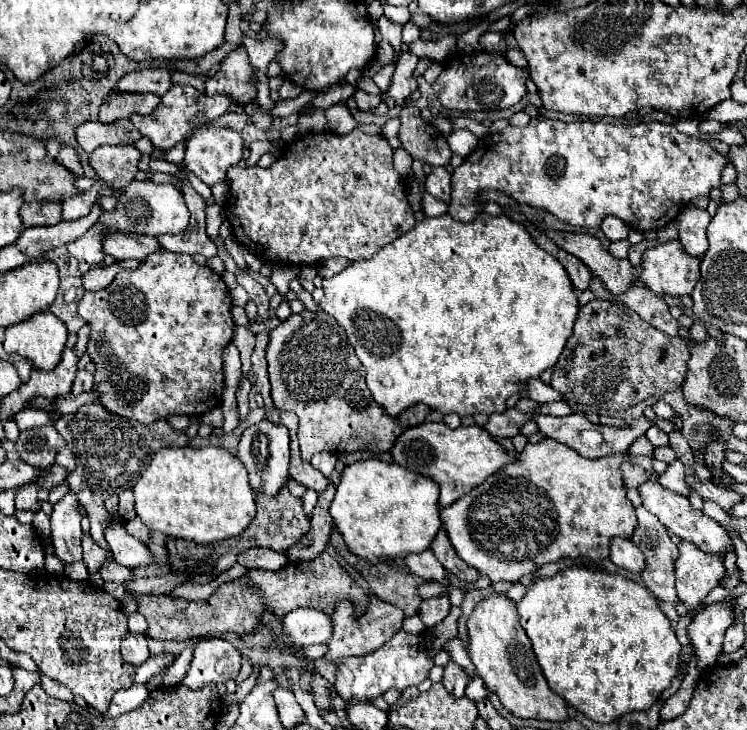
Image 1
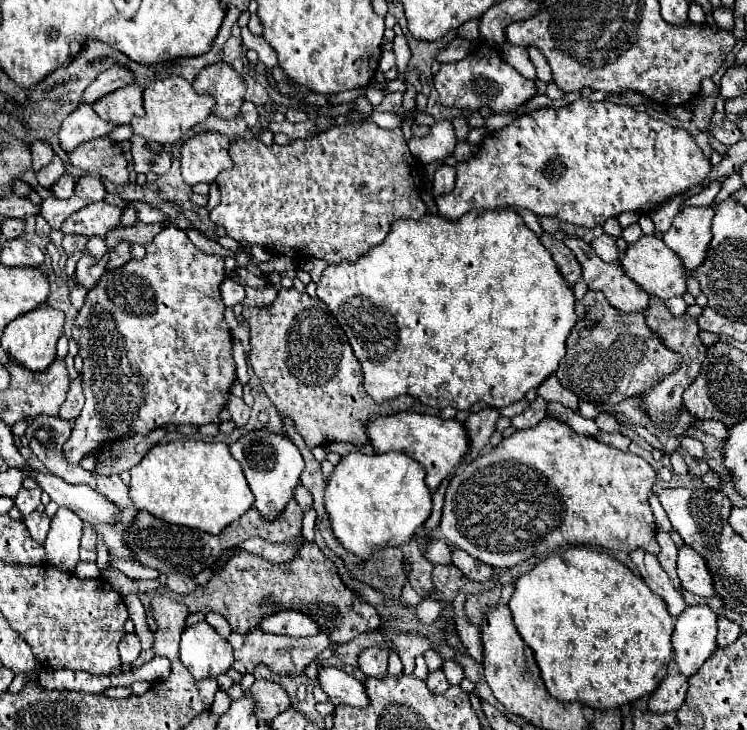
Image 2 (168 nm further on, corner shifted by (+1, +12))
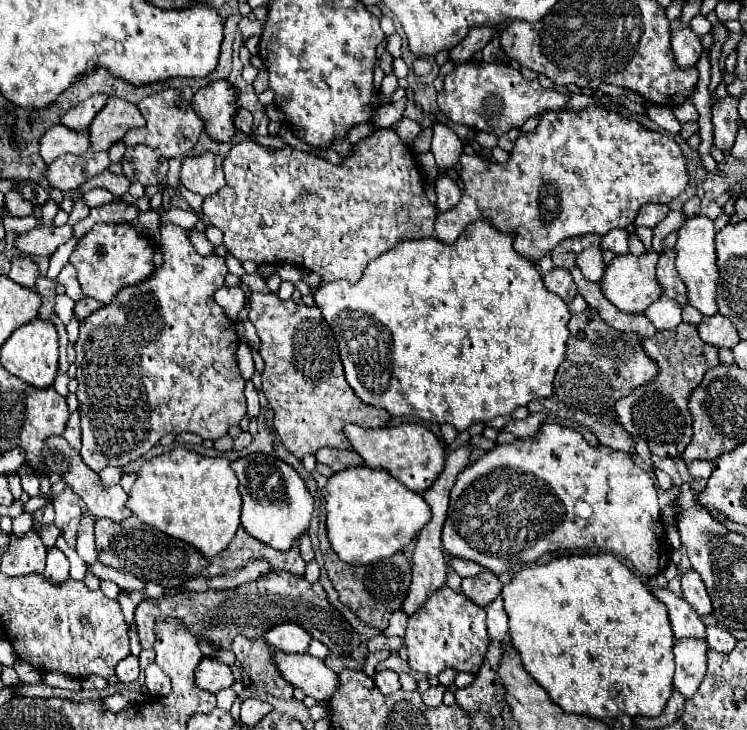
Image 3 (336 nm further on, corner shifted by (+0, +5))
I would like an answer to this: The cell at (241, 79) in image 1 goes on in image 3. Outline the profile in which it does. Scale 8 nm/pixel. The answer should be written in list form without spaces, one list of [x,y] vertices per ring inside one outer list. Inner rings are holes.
[[[226,79],[212,81],[194,95],[192,107],[204,119],[206,133],[212,139],[230,141],[234,137],[234,115],[238,109],[236,101],[236,89]]]

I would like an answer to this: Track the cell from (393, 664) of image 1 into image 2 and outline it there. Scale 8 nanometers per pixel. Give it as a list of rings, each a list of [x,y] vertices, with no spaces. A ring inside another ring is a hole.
[[[367,648],[361,656],[359,656],[359,668],[365,676],[375,676],[375,678],[381,678],[381,676],[387,676],[387,658],[389,658],[389,652],[387,650],[381,650],[381,648]]]

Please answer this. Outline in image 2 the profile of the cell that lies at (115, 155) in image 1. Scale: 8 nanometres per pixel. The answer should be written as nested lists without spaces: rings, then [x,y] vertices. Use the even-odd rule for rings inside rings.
[[[107,136],[77,146],[73,152],[69,152],[69,162],[79,170],[107,178],[115,186],[123,186],[129,180],[125,154],[121,146]]]

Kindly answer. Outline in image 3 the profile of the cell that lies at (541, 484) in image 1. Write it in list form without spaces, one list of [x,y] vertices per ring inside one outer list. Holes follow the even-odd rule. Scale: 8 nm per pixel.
[[[550,423],[542,425],[534,437],[496,445],[458,475],[450,491],[442,547],[452,557],[480,563],[494,575],[512,571],[514,563],[526,563],[528,559],[534,563],[538,557],[558,549],[596,547],[628,559],[642,575],[656,577],[666,569],[672,553],[660,519],[654,479],[634,463],[630,453],[604,445],[590,447],[578,431]]]

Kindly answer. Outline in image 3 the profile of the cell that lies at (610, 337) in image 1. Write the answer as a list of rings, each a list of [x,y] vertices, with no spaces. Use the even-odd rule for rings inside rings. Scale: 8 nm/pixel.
[[[586,307],[582,313],[574,313],[572,319],[568,321],[568,329],[570,329],[570,339],[566,341],[566,359],[558,367],[554,379],[554,391],[564,405],[580,409],[590,415],[604,415],[614,407],[618,399],[630,395],[634,387],[640,387],[642,383],[648,383],[658,375],[658,365],[652,363],[646,351],[642,351],[642,339],[638,339],[638,335],[614,331],[614,327],[606,325],[598,315],[598,311],[592,311],[592,307]]]

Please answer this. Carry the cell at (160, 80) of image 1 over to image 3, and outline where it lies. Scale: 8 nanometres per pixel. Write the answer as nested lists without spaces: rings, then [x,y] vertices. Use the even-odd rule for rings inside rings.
[[[92,95],[90,99],[78,103],[76,107],[72,107],[64,117],[62,117],[62,123],[70,129],[86,129],[92,119],[96,117],[96,113],[106,105],[110,97],[108,95]]]

